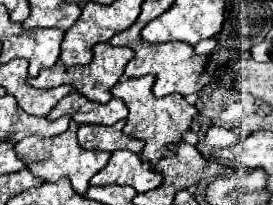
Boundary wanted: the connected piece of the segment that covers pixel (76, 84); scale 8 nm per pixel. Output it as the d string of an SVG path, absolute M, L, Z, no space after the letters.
M108 42L104 44L96 44L94 46L94 60L88 66L64 66L64 64L54 64L52 68L44 68L40 72L40 76L36 78L28 78L28 84L34 88L56 88L62 84L70 84L76 92L80 92L82 96L86 96L92 102L108 102L112 98L110 88L120 80L120 76L124 74L126 64L130 62L130 58L134 56L132 48L126 46L112 46Z

